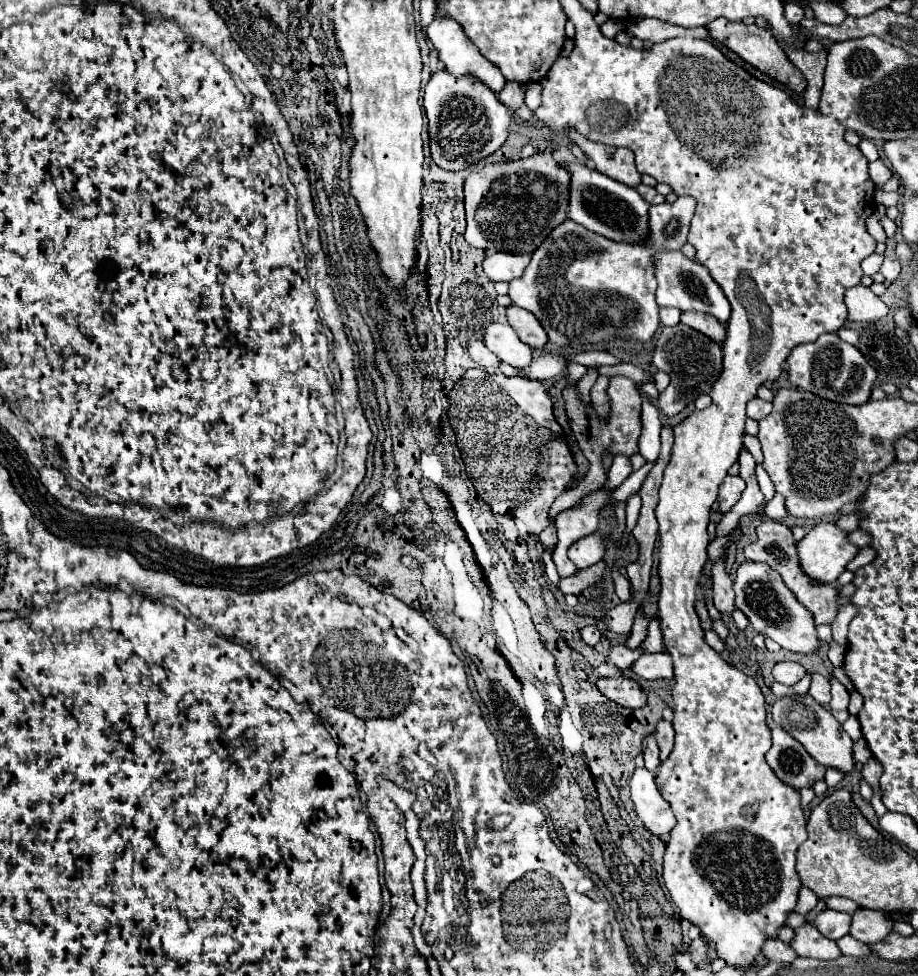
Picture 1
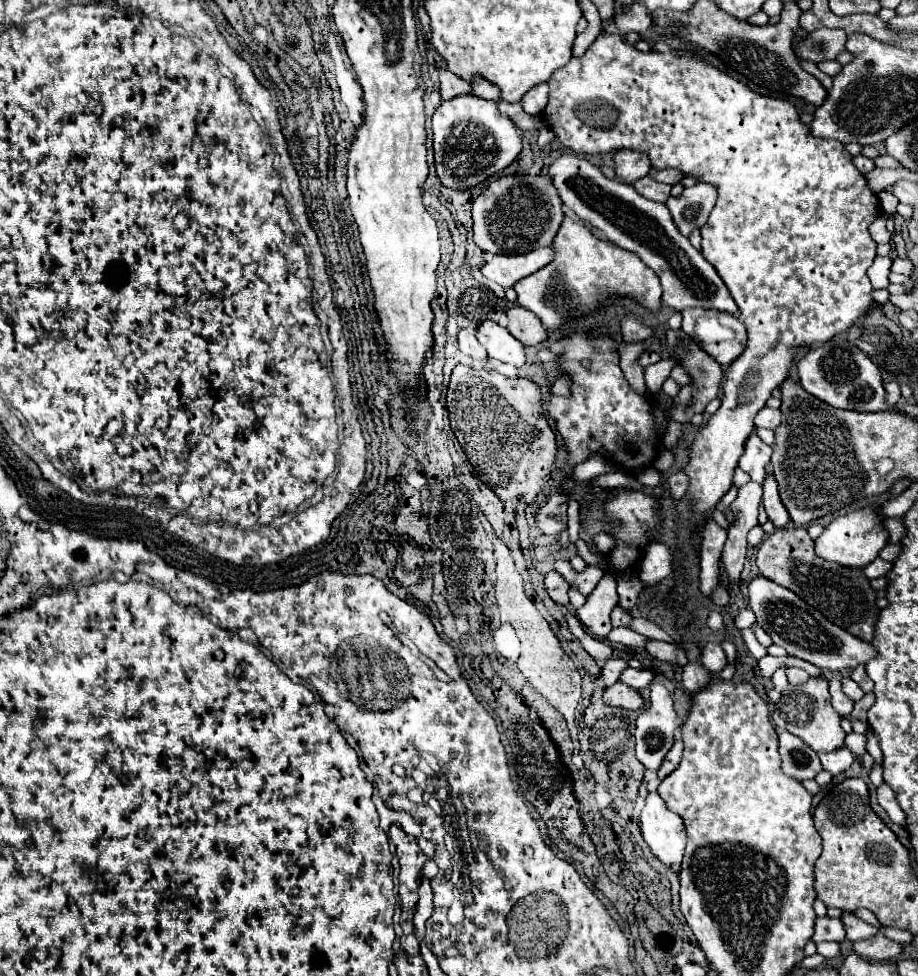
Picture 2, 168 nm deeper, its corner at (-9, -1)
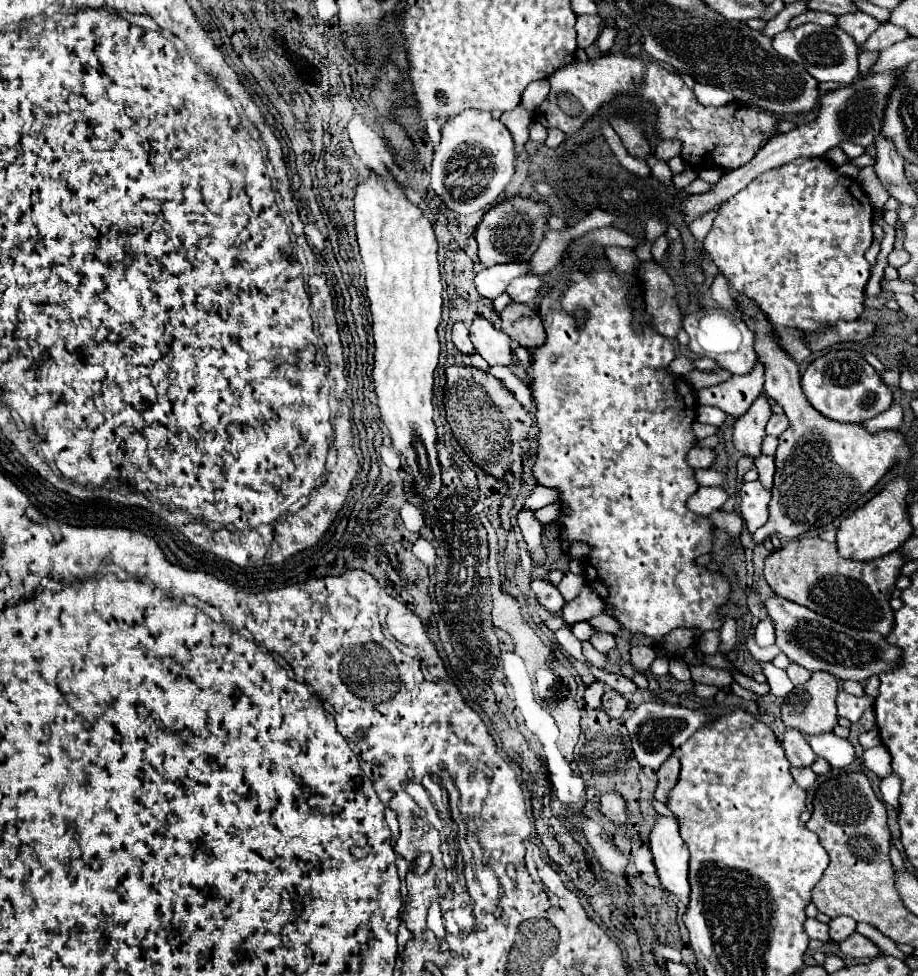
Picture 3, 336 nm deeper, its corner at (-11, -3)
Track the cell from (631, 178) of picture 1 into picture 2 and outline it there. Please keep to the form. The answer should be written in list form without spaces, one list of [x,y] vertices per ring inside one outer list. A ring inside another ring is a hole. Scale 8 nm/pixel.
[[[621,150],[615,154],[615,174],[627,184],[633,184],[635,180],[647,176],[649,168],[651,168],[651,162],[643,152]]]

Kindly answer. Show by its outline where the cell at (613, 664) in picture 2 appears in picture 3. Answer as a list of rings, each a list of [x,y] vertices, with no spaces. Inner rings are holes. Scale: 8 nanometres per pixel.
[[[595,680],[591,686],[587,686],[587,690],[585,690],[585,702],[587,702],[587,706],[591,706],[591,708],[601,708],[601,696],[603,696],[603,692],[605,692],[605,684],[601,684],[599,680]]]

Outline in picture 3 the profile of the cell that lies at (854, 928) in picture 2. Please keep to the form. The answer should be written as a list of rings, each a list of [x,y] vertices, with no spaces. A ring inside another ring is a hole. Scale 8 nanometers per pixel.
[[[841,916],[841,918],[833,918],[829,922],[829,932],[831,932],[831,940],[835,942],[843,942],[845,938],[849,938],[855,932],[857,922],[849,916]]]

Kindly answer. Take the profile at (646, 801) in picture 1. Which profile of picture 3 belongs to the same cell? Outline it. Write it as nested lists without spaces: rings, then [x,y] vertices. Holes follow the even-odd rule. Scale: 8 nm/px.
[[[657,816],[649,832],[649,844],[653,852],[653,862],[657,876],[665,890],[673,892],[683,904],[689,900],[689,850],[679,836],[679,826],[675,818]]]

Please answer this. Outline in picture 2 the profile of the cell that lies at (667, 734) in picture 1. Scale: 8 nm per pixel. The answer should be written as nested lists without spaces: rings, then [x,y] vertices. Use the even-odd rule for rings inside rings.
[[[675,740],[673,748],[667,752],[667,756],[665,756],[665,760],[663,760],[661,768],[657,770],[659,780],[667,778],[667,776],[669,776],[669,774],[679,766],[679,762],[681,762],[681,754],[683,754],[683,742],[681,742],[681,740]]]

